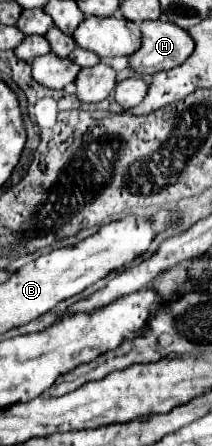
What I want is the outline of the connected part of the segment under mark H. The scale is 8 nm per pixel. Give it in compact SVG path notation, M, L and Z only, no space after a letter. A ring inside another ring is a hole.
M167 19L143 21L141 49L129 57L129 67L139 75L153 75L157 71L181 65L195 49L191 35Z

